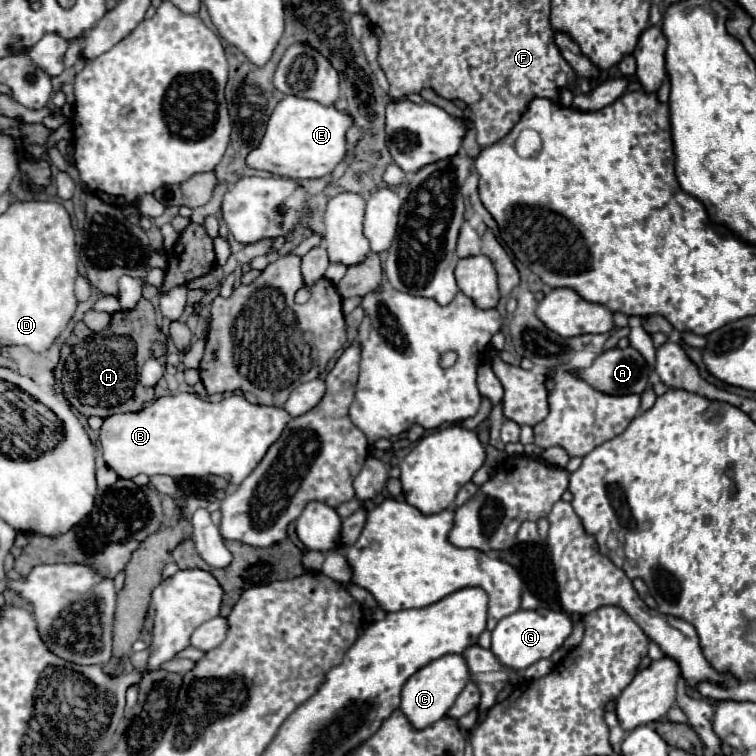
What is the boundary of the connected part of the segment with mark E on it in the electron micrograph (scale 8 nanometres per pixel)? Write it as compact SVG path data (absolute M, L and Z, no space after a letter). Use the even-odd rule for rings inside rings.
M286 96L270 114L266 132L260 144L248 152L246 164L248 168L294 180L328 176L346 154L346 130L350 126L352 118L346 112L338 112L334 106L322 106L314 100Z

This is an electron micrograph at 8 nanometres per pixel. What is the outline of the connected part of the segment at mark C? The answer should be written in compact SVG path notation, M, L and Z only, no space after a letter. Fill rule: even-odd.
M444 654L436 660L432 660L430 664L426 664L424 668L420 668L416 674L412 674L404 688L402 688L402 702L400 702L400 710L406 714L406 718L410 720L410 724L414 728L426 728L430 724L434 724L436 720L440 720L450 706L454 704L456 696L464 690L464 686L468 684L468 666L464 666L464 656L462 654Z

